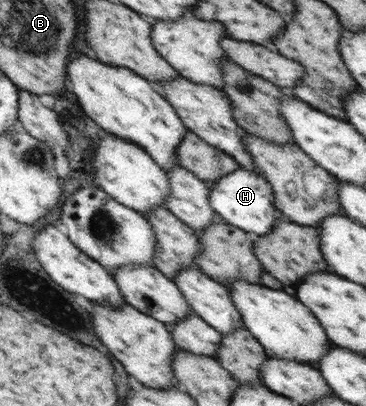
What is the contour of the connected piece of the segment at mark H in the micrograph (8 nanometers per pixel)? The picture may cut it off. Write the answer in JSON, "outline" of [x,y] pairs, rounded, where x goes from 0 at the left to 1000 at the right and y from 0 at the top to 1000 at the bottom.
{"outline":[[[634,421],[628,431],[596,438],[568,451],[574,461],[574,512],[598,527],[617,552],[653,559],[686,581],[721,579],[749,554],[751,539],[768,532],[765,520],[749,507],[749,473],[738,453],[702,426],[689,421]]]}

